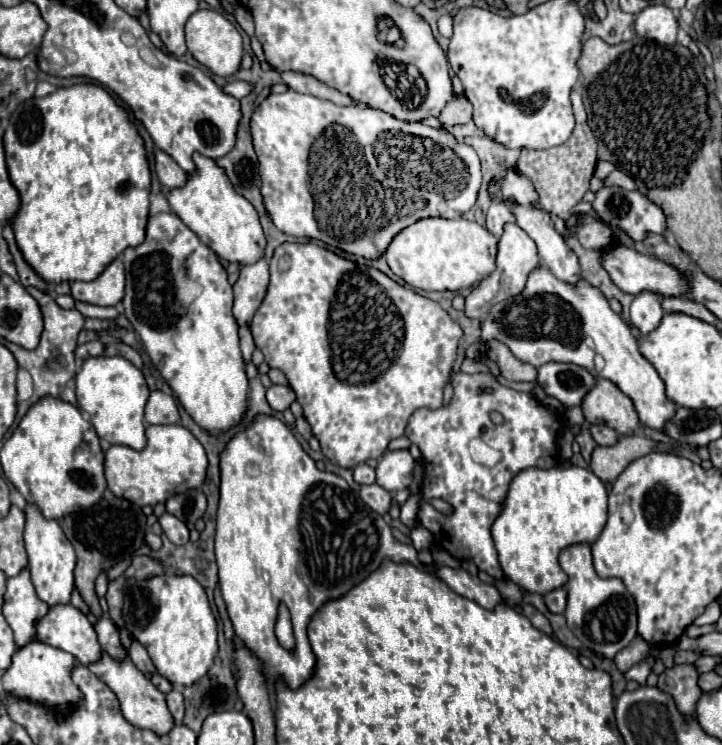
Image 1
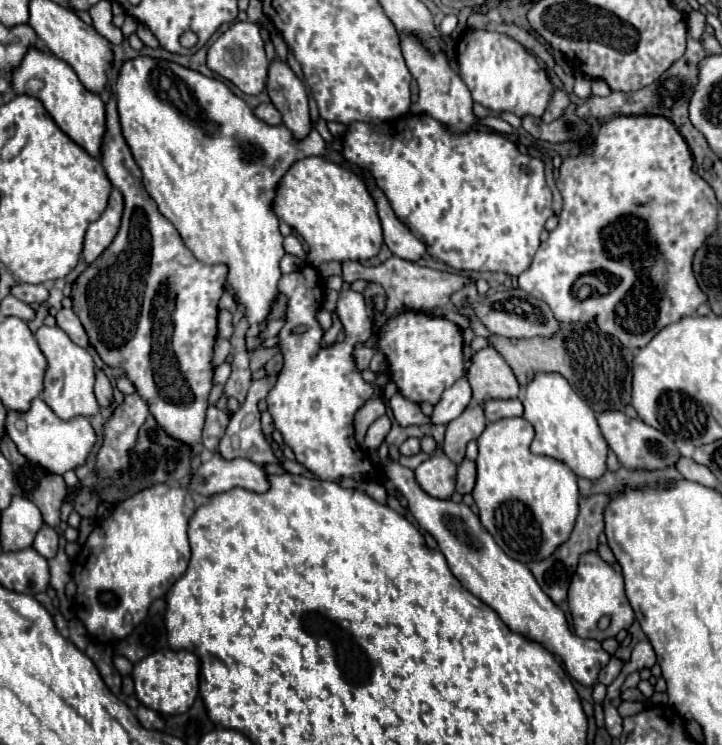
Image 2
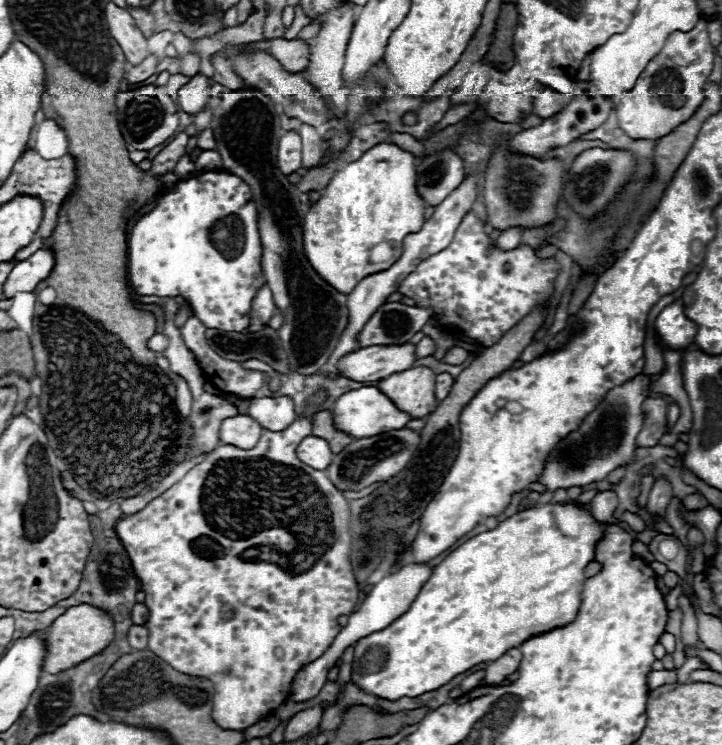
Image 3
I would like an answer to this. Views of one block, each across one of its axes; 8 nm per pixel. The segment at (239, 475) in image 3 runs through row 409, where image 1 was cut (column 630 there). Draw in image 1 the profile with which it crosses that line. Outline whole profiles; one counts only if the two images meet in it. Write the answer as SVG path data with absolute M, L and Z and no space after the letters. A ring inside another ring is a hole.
M642 292L634 298L630 306L630 322L640 330L640 338L646 338L664 316L664 310L660 308L660 296L652 292Z

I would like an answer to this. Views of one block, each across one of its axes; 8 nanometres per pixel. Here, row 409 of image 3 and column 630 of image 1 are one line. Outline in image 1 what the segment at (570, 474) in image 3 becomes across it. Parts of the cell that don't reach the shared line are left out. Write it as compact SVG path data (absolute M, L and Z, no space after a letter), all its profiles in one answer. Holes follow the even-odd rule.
M590 544L568 546L560 552L560 566L568 574L566 592L566 624L574 636L592 652L614 658L624 646L636 638L636 604L626 586L618 578L600 578L592 566Z

